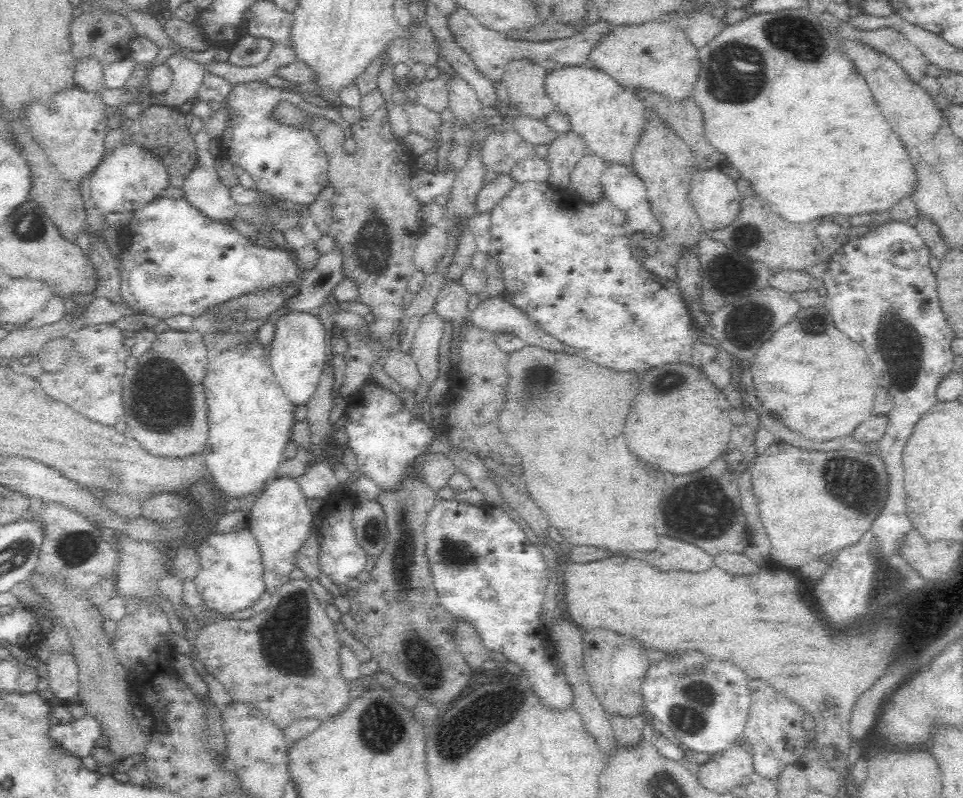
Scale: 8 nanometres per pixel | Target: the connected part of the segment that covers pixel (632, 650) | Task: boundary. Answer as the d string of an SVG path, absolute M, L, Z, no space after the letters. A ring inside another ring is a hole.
M596 626L582 632L584 642L583 665L600 703L606 712L616 712L626 715L634 713L645 714L641 685L647 674L648 658L640 650L640 644L603 626ZM618 648L618 652L616 652Z

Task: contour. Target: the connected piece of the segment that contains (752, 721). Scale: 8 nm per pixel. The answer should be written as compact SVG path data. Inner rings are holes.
M748 680L747 686L751 704L742 741L753 752L755 774L774 779L787 762L799 762L802 756L802 708L786 693L776 690L764 680Z

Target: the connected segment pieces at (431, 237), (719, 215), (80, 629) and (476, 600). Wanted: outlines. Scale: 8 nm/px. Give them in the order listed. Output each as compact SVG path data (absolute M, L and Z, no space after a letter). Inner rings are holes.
M424 223L418 244L415 245L415 265L425 274L436 266L440 260L444 247L447 243L447 230L440 228L438 224Z
M716 166L698 168L694 172L690 196L705 229L731 224L738 215L742 200L736 180Z
M34 569L27 574L25 581L34 594L44 598L53 616L65 628L79 668L78 698L82 700L87 714L101 721L104 734L110 738L108 748L116 756L116 760L134 754L145 754L150 736L140 729L140 724L133 714L127 691L128 675L119 664L112 648L111 636L104 631L103 624L106 618L101 607L94 603L87 589L74 585L64 575Z
M458 497L437 500L428 513L425 524L426 554L432 569L433 586L438 588L440 603L457 617L476 623L480 637L488 649L501 652L504 658L520 668L522 684L532 692L538 704L548 712L566 712L574 706L574 688L570 686L562 663L554 650L550 632L542 623L542 604L548 584L546 560L536 545L527 538L519 526L500 509L487 503L470 505Z

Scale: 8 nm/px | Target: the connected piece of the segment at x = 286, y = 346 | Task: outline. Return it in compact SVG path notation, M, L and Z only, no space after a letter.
M292 310L274 323L276 333L271 346L271 367L284 394L295 405L304 405L316 390L322 363L329 354L326 351L325 329L314 311Z

